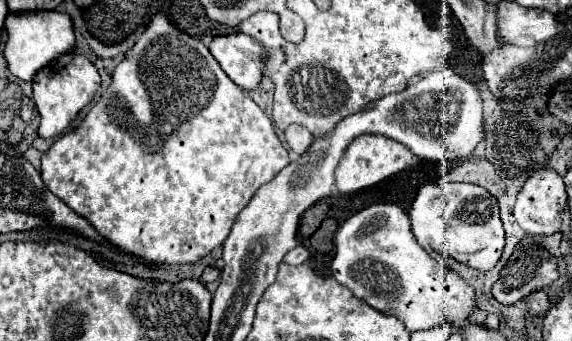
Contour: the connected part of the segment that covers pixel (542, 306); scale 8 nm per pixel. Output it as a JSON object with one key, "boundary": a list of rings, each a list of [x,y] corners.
{"boundary":[[[537,290],[537,292],[529,294],[525,298],[525,302],[527,302],[527,308],[529,308],[531,316],[545,316],[549,312],[549,308],[551,308],[549,296],[543,290]]]}

